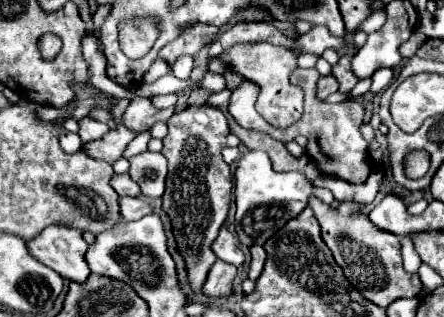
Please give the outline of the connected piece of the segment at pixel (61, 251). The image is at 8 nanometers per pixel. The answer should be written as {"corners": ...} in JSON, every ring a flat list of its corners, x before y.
{"corners":[[50,225,26,243,30,255,72,281,86,281,90,269,84,261,88,249,82,233,64,225]]}

